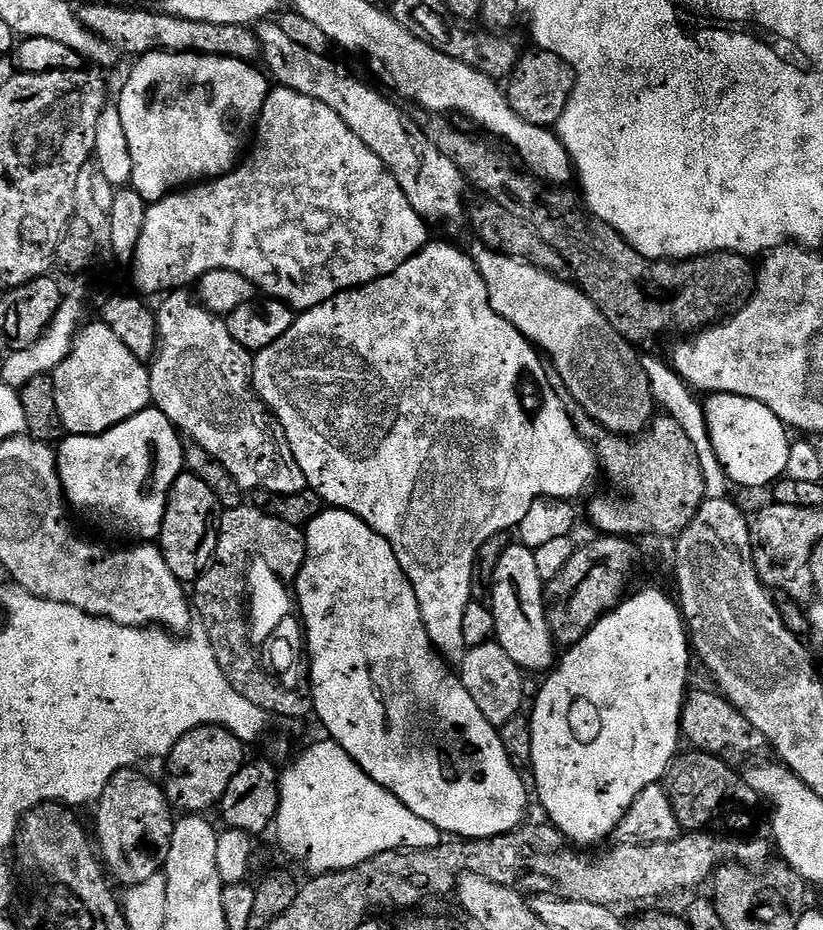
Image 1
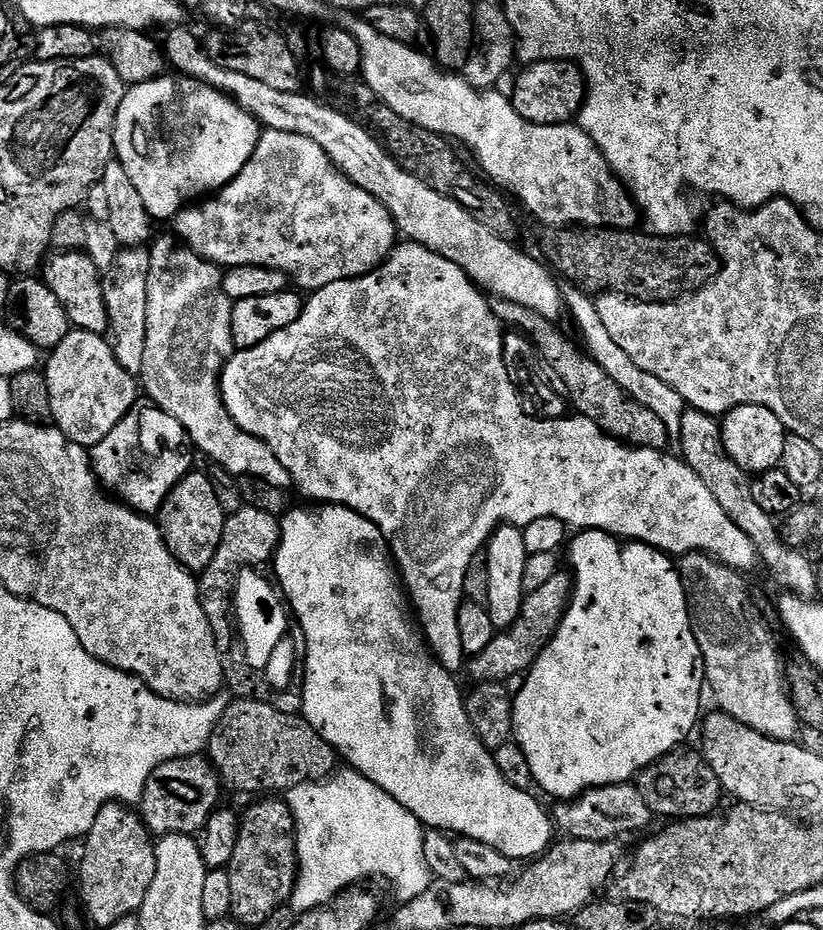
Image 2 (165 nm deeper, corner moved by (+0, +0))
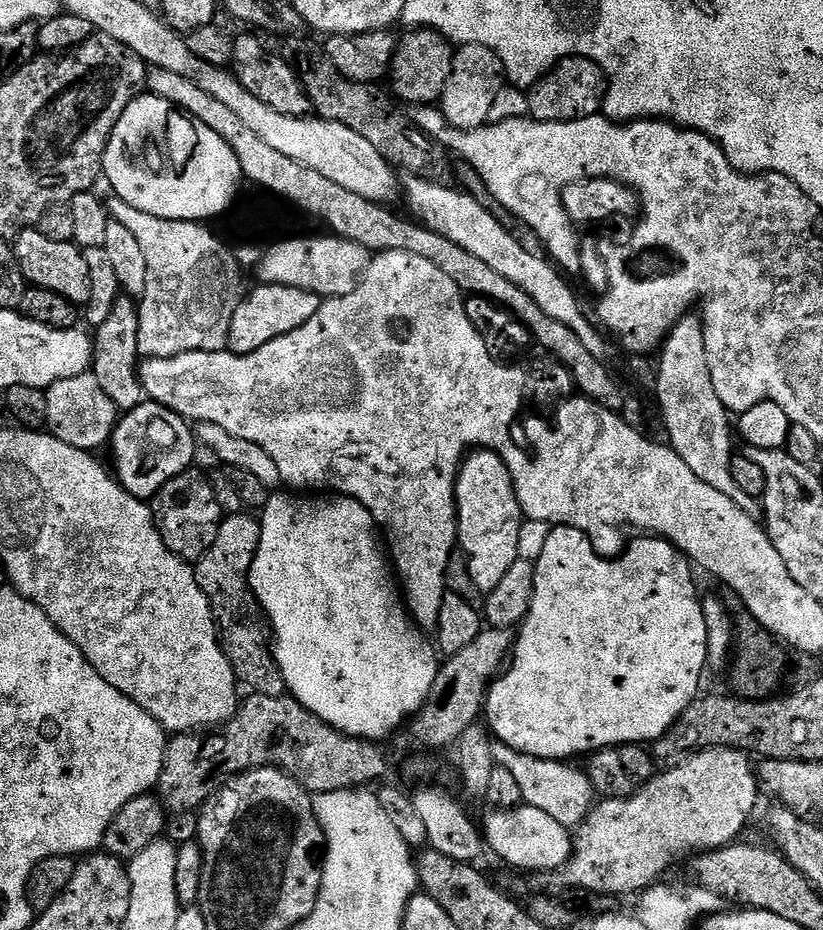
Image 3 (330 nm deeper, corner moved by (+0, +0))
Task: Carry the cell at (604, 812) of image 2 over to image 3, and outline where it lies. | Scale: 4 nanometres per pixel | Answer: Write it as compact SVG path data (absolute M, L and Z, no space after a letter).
M499 742L492 745L492 757L496 759L499 767L514 774L518 786L522 789L523 803L534 810L542 810L542 814L550 814L550 818L554 818L554 822L558 822L562 827L569 830L579 828L580 823L592 811L598 793L592 789L590 778L583 767L571 768L571 763L562 760L534 758L530 754L516 752L510 746Z

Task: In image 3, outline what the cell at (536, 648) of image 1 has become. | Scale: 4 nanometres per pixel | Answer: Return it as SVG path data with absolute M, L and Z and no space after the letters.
M487 450L469 451L456 474L456 539L481 594L492 592L506 570L520 559L518 534L525 519L502 457Z

